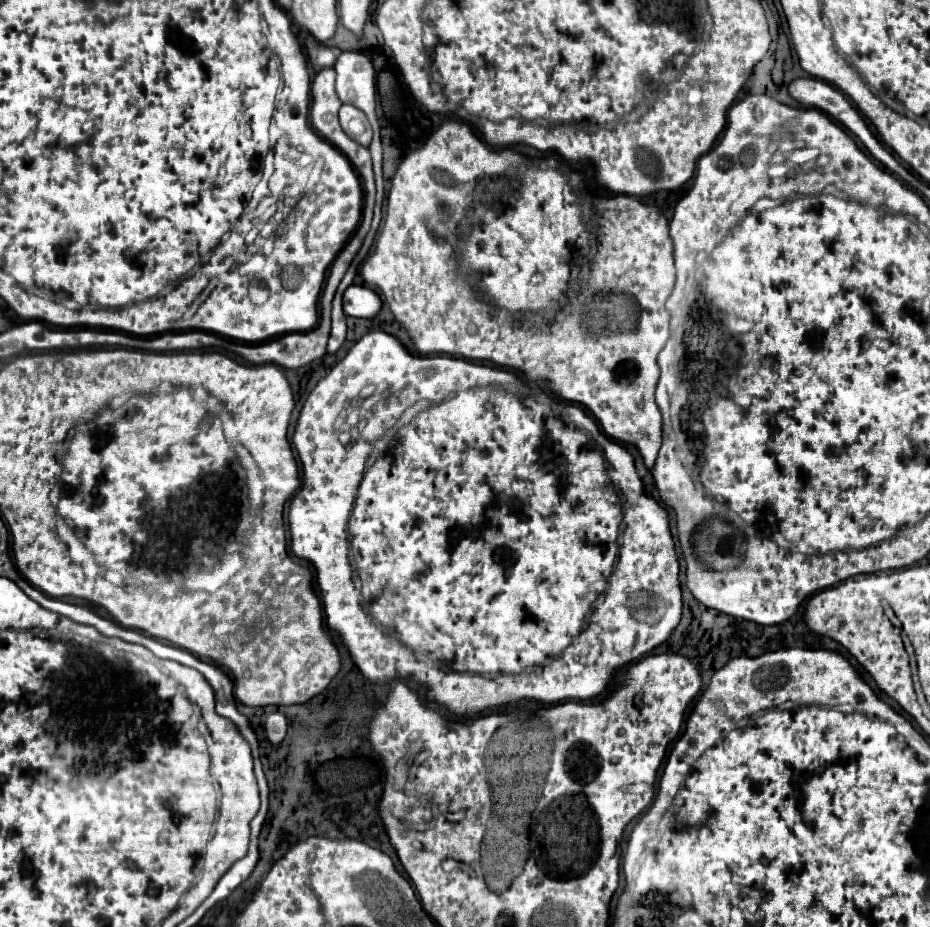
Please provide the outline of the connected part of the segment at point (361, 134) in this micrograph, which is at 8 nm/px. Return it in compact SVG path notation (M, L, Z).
M347 104L341 106L341 110L339 110L339 122L341 122L343 132L351 140L359 142L361 146L369 146L371 144L371 136L373 136L371 124L369 124L367 116L359 108L353 108L353 106L347 106Z

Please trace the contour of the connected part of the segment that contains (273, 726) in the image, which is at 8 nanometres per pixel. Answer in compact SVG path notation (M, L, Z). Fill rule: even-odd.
M273 712L267 716L267 722L265 722L265 734L267 734L267 740L271 744L279 744L283 742L285 734L287 734L287 720L281 712Z

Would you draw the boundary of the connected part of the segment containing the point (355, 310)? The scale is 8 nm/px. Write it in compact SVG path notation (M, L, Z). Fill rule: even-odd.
M349 286L343 296L343 310L347 316L373 318L381 310L381 298L367 286Z

